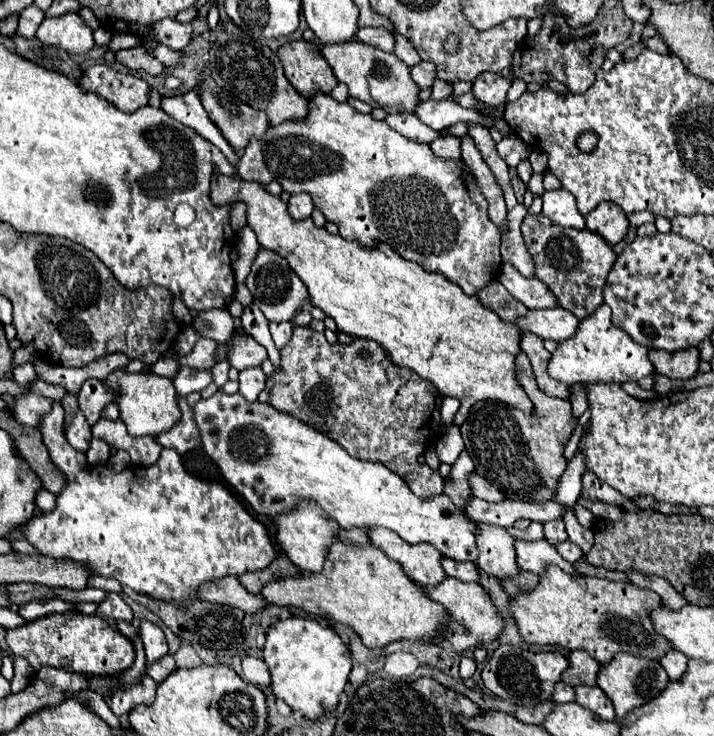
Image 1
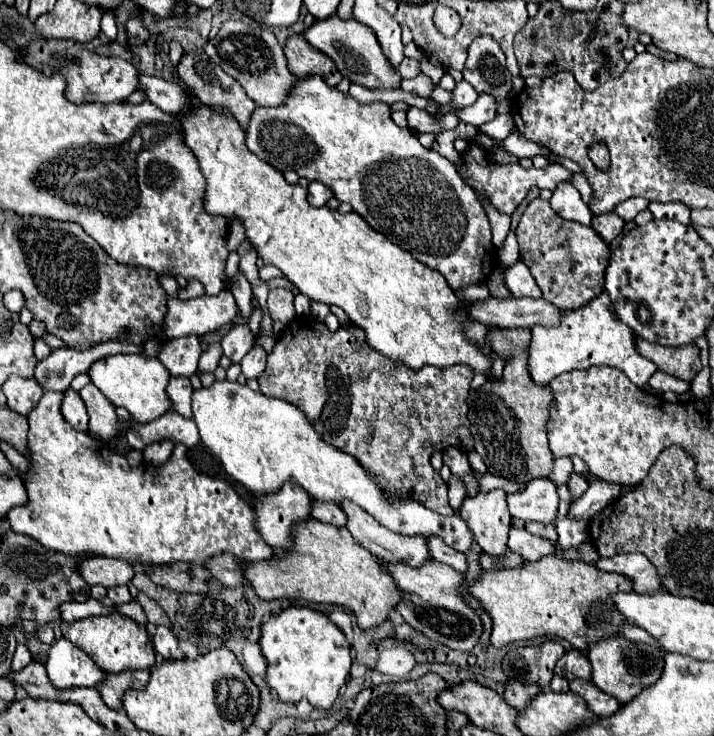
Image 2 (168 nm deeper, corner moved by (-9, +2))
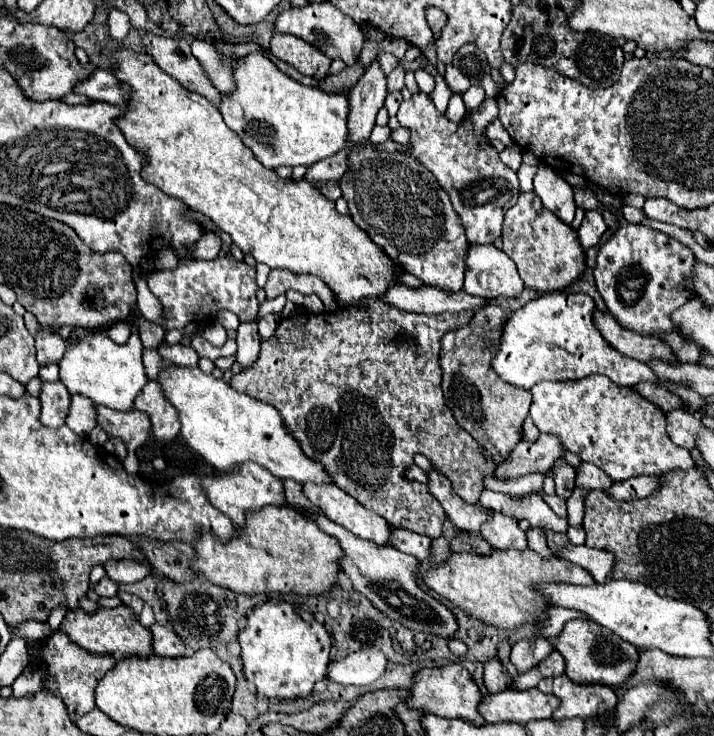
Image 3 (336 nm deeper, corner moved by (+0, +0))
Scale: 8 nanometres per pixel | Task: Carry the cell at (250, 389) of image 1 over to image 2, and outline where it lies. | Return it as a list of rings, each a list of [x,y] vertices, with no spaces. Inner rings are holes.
[[[256,342],[256,346],[252,346],[252,350],[240,360],[242,374],[246,378],[258,378],[266,368],[266,356],[266,350]]]

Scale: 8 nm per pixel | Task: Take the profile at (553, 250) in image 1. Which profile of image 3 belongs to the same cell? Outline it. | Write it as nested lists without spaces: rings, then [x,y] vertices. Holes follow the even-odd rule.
[[[533,192],[519,194],[517,204],[505,214],[503,252],[517,264],[525,286],[539,294],[565,290],[587,270],[585,250],[577,238],[577,230],[563,224],[553,212],[547,212]]]

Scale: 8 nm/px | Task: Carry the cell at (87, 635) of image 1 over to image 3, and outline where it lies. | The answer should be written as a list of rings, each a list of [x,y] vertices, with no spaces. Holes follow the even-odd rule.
[[[117,606],[113,610],[101,608],[95,614],[85,614],[83,610],[71,612],[69,618],[65,618],[59,626],[59,632],[67,634],[71,642],[75,642],[79,648],[93,652],[93,654],[111,654],[111,656],[149,656],[151,654],[151,632],[139,624],[139,618],[131,612],[127,606]]]

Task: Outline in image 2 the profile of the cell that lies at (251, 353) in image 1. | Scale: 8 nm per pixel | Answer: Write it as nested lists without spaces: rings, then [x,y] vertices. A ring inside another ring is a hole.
[[[236,324],[232,330],[228,330],[222,340],[220,346],[224,350],[224,354],[232,360],[232,362],[240,362],[244,358],[244,354],[252,348],[256,336],[248,330],[246,324]]]

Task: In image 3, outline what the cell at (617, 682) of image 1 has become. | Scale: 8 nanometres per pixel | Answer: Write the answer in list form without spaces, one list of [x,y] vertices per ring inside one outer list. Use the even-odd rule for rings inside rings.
[[[571,620],[565,624],[563,632],[557,638],[555,648],[563,654],[567,660],[567,676],[575,684],[605,684],[605,686],[617,686],[627,682],[639,662],[639,650],[633,644],[627,644],[623,638],[615,636],[611,630],[585,620]]]

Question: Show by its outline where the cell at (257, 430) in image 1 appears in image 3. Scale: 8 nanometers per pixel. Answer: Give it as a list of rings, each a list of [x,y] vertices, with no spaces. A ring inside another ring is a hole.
[[[175,366],[161,372],[159,382],[163,384],[169,402],[179,410],[181,436],[215,470],[231,472],[245,462],[255,462],[265,466],[281,480],[291,478],[301,484],[333,484],[333,478],[323,464],[317,464],[313,458],[303,454],[299,444],[295,444],[293,434],[287,430],[281,414],[267,402],[241,394],[223,380],[217,380],[199,368]]]

